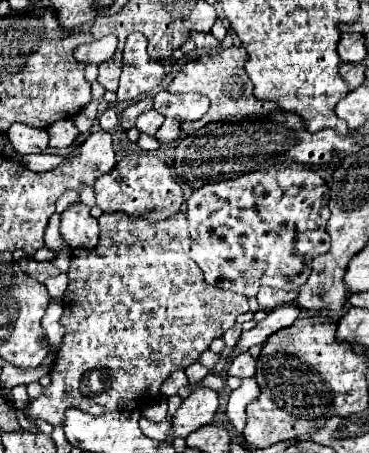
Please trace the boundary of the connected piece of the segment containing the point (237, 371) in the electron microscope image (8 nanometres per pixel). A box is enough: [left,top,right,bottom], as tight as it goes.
[229,352,257,378]

